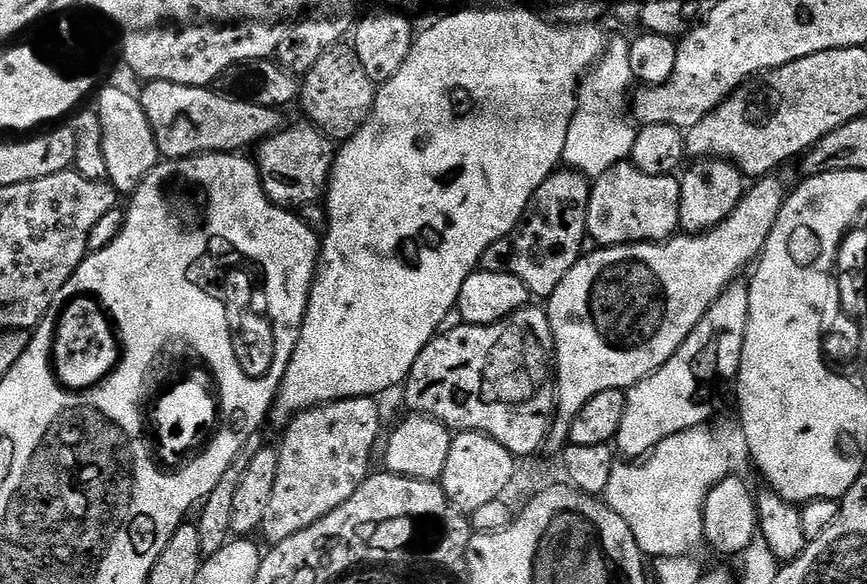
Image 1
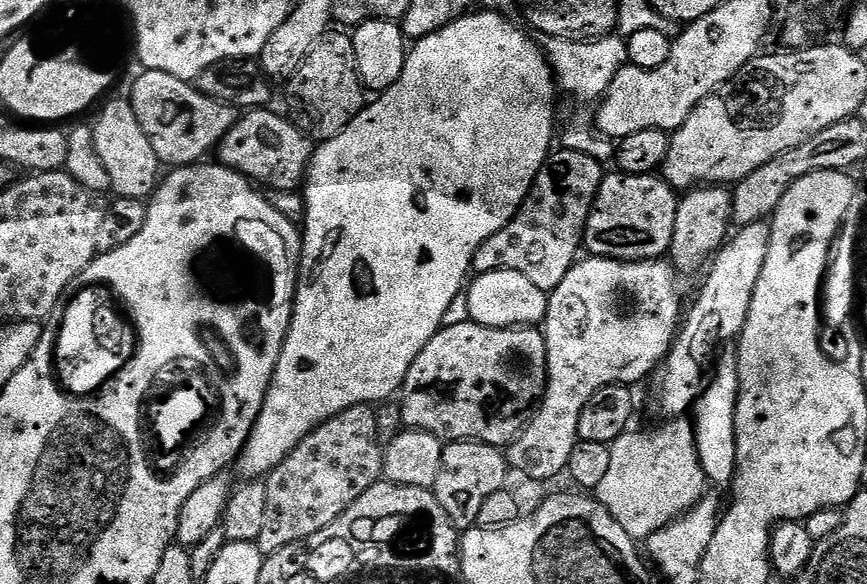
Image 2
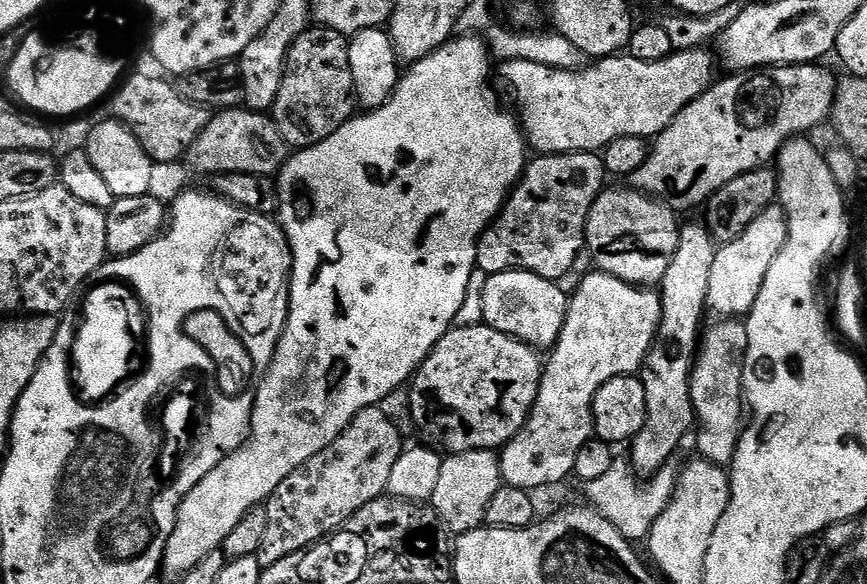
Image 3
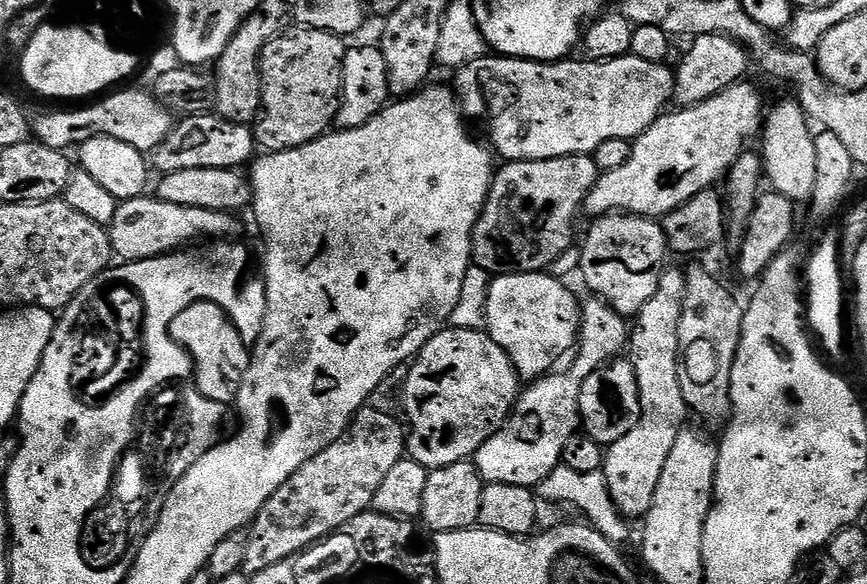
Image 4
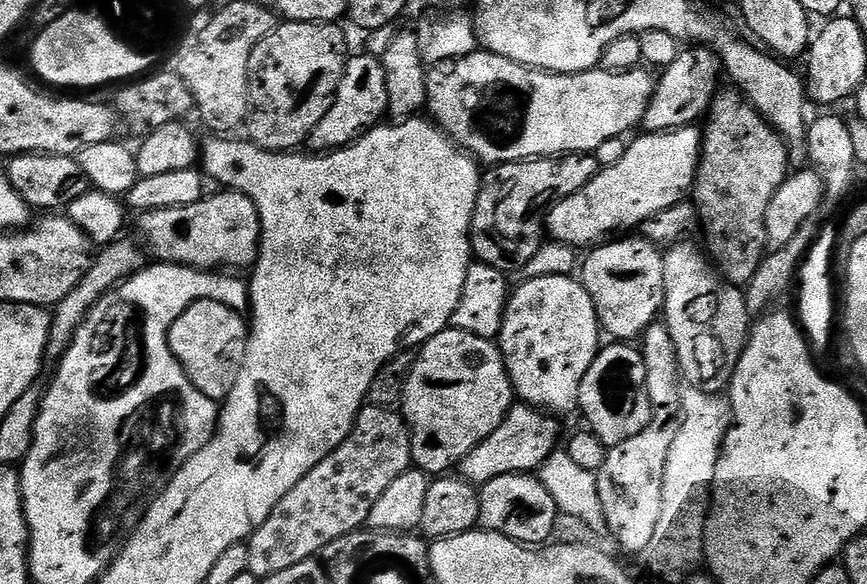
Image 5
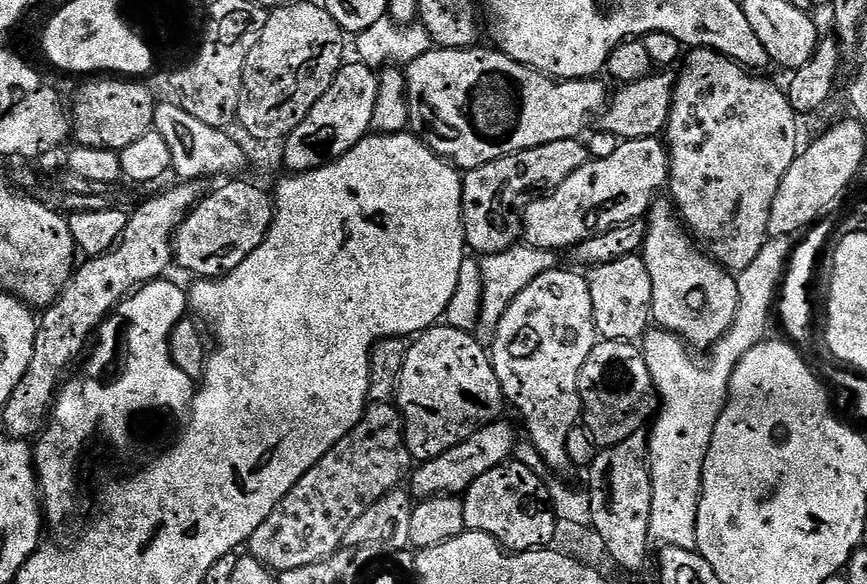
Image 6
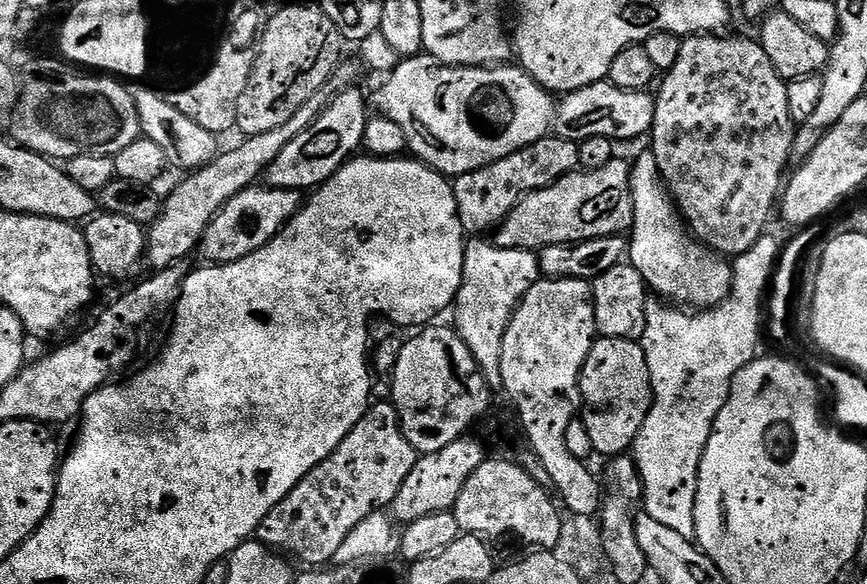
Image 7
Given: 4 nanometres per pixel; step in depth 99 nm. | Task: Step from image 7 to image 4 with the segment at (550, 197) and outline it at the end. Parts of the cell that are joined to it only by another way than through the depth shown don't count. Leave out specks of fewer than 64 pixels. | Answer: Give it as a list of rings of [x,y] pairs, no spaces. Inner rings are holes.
[[[749,82],[732,84],[717,96],[711,96],[706,102],[696,104],[692,108],[680,108],[676,112],[656,119],[655,123],[637,136],[632,144],[632,153],[625,165],[618,170],[603,173],[597,180],[590,194],[584,199],[583,211],[589,212],[589,217],[606,216],[609,214],[631,214],[662,218],[667,212],[673,212],[678,206],[690,202],[694,194],[709,191],[716,183],[723,181],[734,162],[743,156],[752,139],[761,135],[766,123],[766,104],[764,96]]]

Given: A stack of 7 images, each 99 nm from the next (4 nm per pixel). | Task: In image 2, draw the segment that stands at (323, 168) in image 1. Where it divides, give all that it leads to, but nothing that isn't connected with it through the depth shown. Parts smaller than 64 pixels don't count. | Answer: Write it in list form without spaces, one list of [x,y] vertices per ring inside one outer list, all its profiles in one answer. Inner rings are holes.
[[[248,110],[237,119],[237,122],[230,131],[220,140],[218,145],[219,163],[233,172],[257,185],[265,184],[265,189],[272,189],[276,192],[296,192],[303,185],[304,178],[308,174],[308,167],[312,164],[314,142],[305,132],[301,132],[287,115],[280,116],[273,110]]]

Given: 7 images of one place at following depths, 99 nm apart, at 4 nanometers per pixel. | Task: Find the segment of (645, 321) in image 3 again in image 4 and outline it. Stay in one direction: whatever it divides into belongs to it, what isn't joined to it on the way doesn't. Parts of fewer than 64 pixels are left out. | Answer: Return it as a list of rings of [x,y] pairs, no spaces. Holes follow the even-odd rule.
[[[585,299],[582,304],[580,339],[574,352],[576,361],[565,372],[556,370],[531,381],[516,397],[516,405],[504,425],[476,451],[475,466],[488,484],[535,489],[555,468],[561,467],[568,448],[582,428],[580,391],[586,378],[602,364],[617,359],[623,353],[620,351],[629,347],[629,321],[615,312],[608,301],[588,299],[592,300]]]

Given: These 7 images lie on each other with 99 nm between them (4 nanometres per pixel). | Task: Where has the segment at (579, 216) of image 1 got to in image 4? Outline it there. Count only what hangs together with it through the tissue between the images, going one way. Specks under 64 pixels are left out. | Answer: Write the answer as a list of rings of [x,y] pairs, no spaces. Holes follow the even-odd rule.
[[[591,155],[586,156],[559,156],[550,160],[514,160],[503,165],[505,168],[495,173],[492,177],[492,185],[488,191],[488,197],[484,203],[484,208],[480,212],[480,217],[476,220],[476,225],[472,231],[472,264],[480,267],[484,272],[491,274],[507,274],[510,272],[542,272],[551,269],[552,263],[573,247],[572,227],[576,224],[576,211],[579,213],[584,207],[584,199],[590,194],[590,190],[600,179],[602,173],[596,165],[595,159]]]

